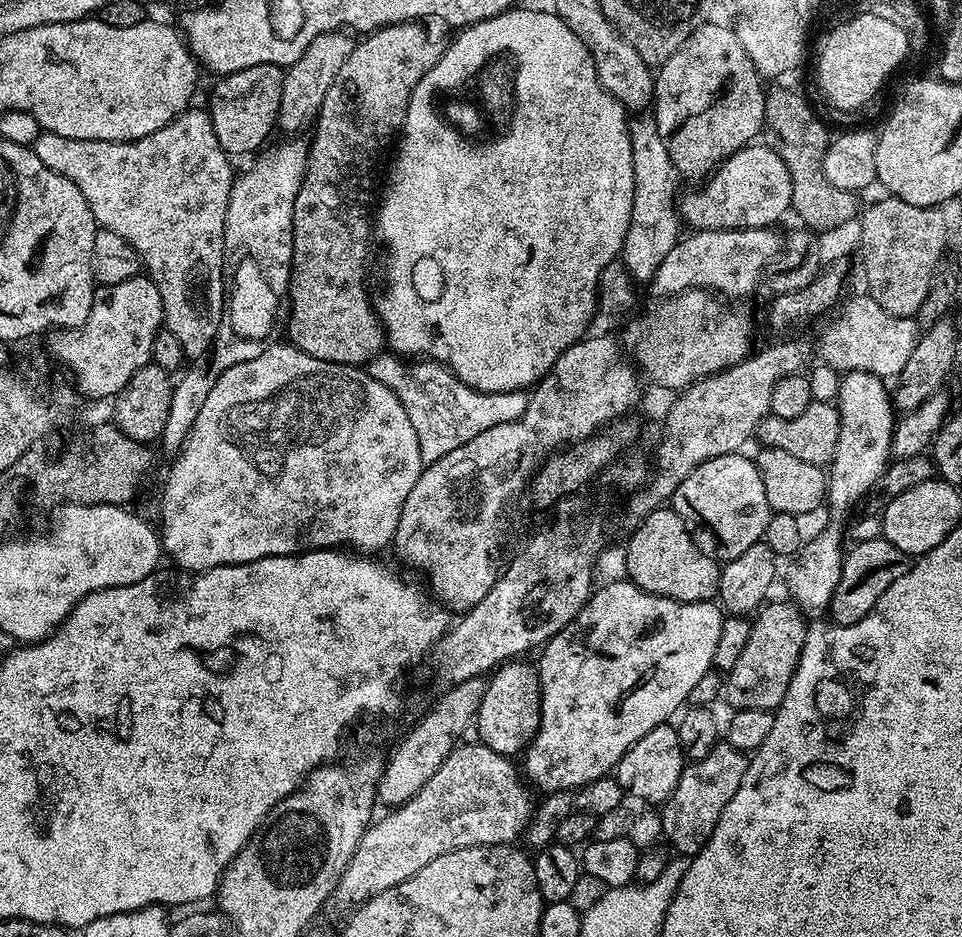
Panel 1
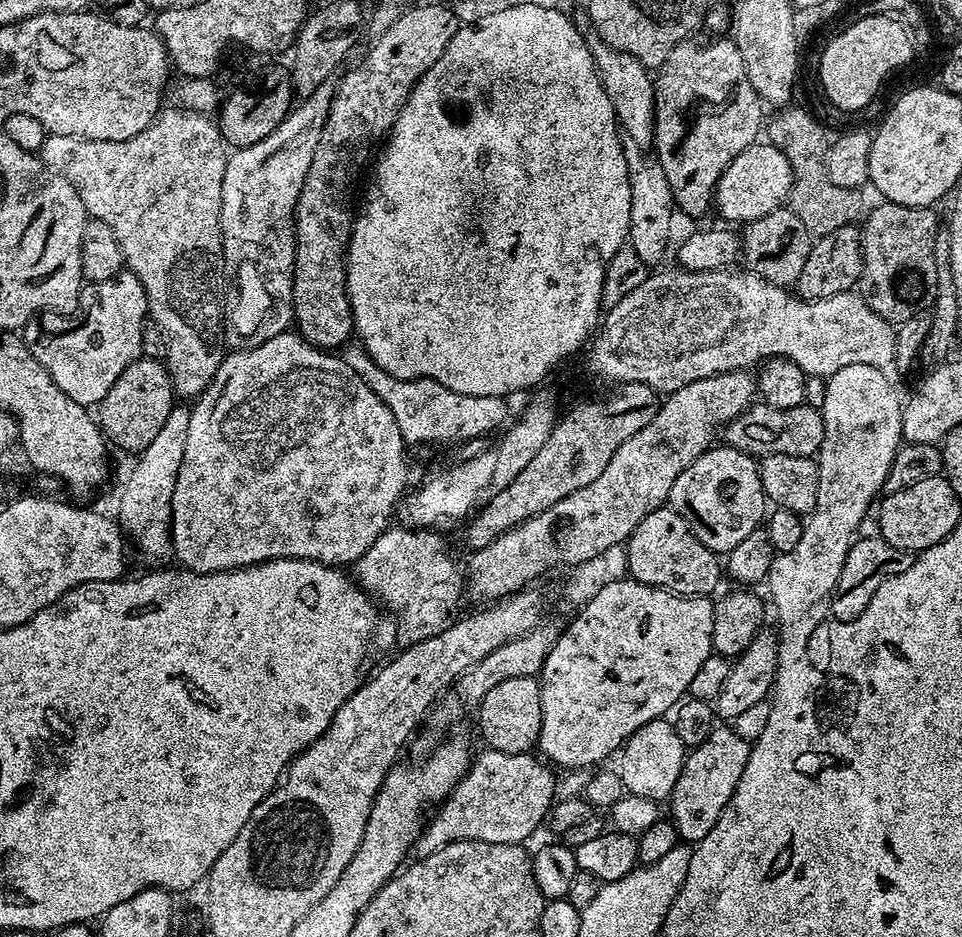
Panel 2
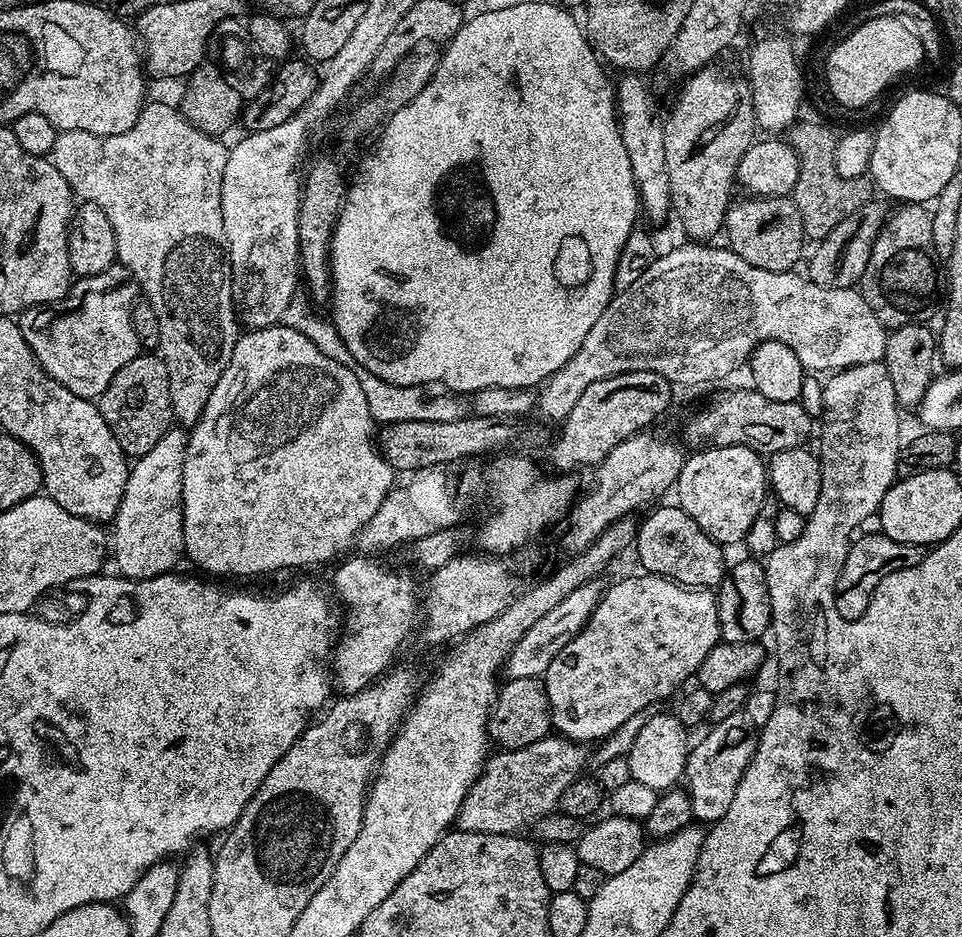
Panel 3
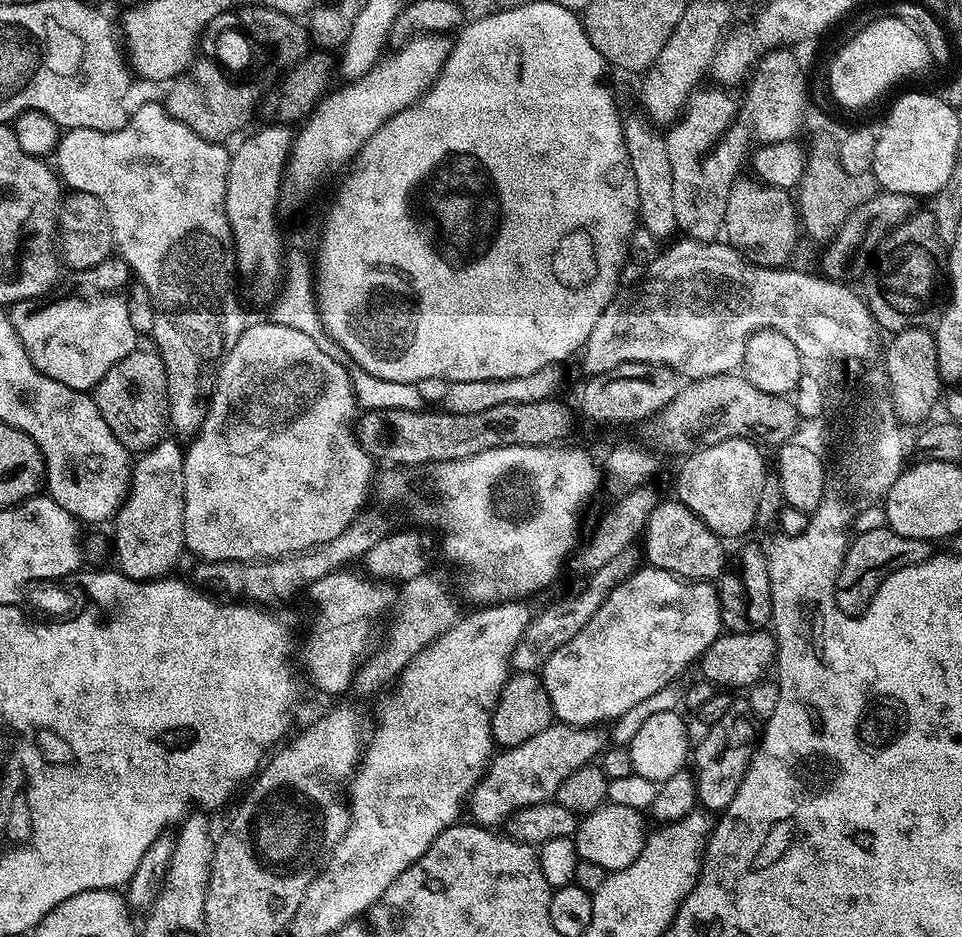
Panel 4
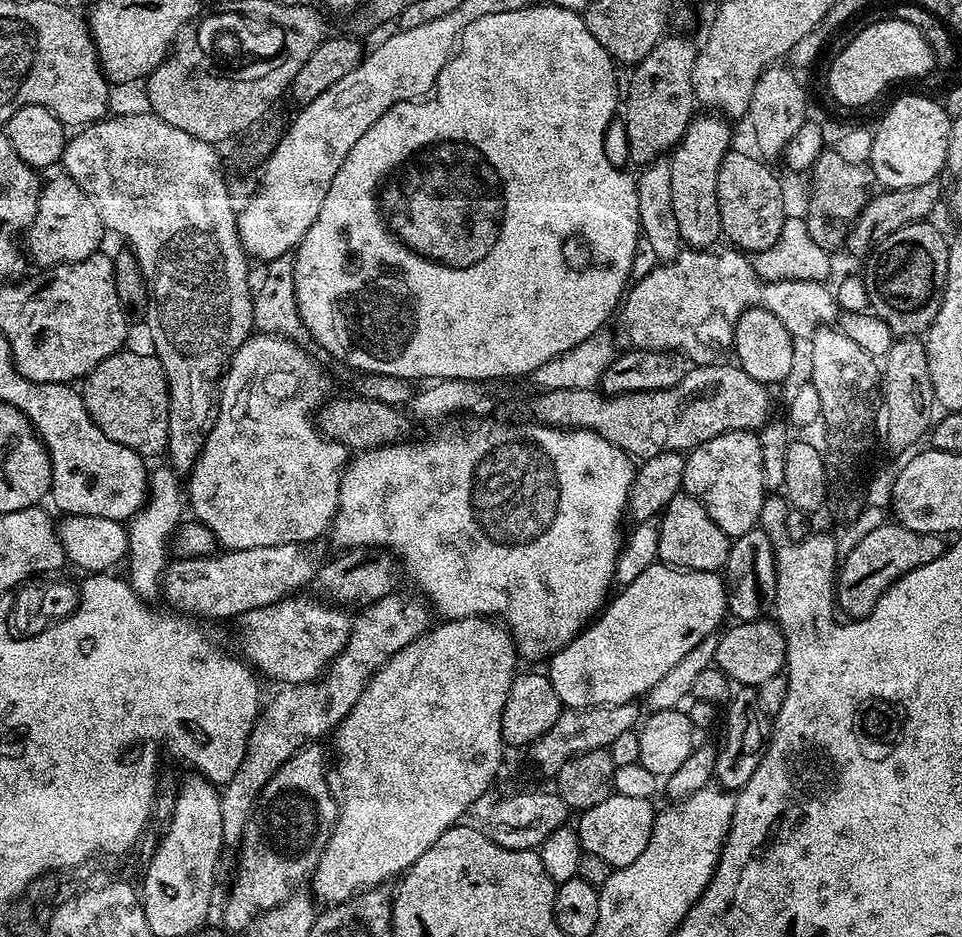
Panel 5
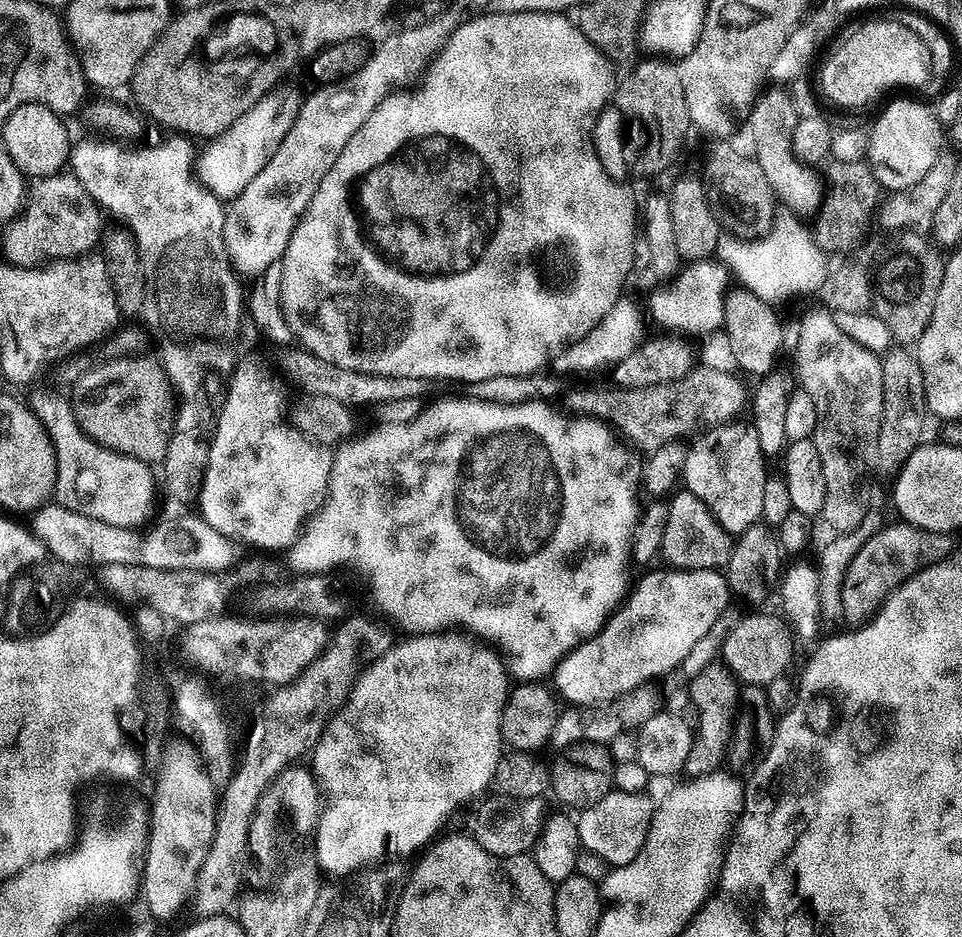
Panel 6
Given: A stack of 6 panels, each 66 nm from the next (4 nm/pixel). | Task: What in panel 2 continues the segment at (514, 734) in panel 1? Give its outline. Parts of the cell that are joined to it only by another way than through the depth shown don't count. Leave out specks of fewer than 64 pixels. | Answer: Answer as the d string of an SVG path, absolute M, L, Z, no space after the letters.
M526 676L506 678L506 682L498 682L498 686L494 686L494 690L490 690L490 694L482 698L478 715L480 715L480 732L484 735L485 745L488 748L498 750L502 754L532 752L540 743L540 731L542 730L542 694L539 679Z

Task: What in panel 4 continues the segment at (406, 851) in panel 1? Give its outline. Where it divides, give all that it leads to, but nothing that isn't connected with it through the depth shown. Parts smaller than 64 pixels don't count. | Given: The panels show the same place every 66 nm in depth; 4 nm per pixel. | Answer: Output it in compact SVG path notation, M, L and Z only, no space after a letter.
M553 722L546 730L542 730L542 734L534 734L534 738L530 738L530 742L522 742L522 746L497 751L493 755L484 777L472 790L470 797L471 819L481 826L496 826L492 824L500 826L520 808L551 801L556 795L558 786L562 786L562 782L566 782L566 778L570 778L570 774L574 774L574 770L593 763L604 749L609 747L609 733L605 730L603 732L602 729L603 727L600 726L577 726Z

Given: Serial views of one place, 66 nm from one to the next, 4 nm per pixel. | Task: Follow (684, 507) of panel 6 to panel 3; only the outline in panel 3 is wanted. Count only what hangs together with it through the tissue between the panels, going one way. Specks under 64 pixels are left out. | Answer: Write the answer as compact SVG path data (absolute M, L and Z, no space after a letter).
M679 506L671 507L653 507L651 509L653 512L644 521L642 519L639 521L634 553L636 552L641 566L644 567L641 569L653 576L664 576L666 579L674 580L678 584L687 584L690 588L715 589L726 576L726 564L724 568L725 549L716 541L711 540L702 530L702 526L698 526L698 522L694 522L694 518L690 518L690 514L683 512Z

